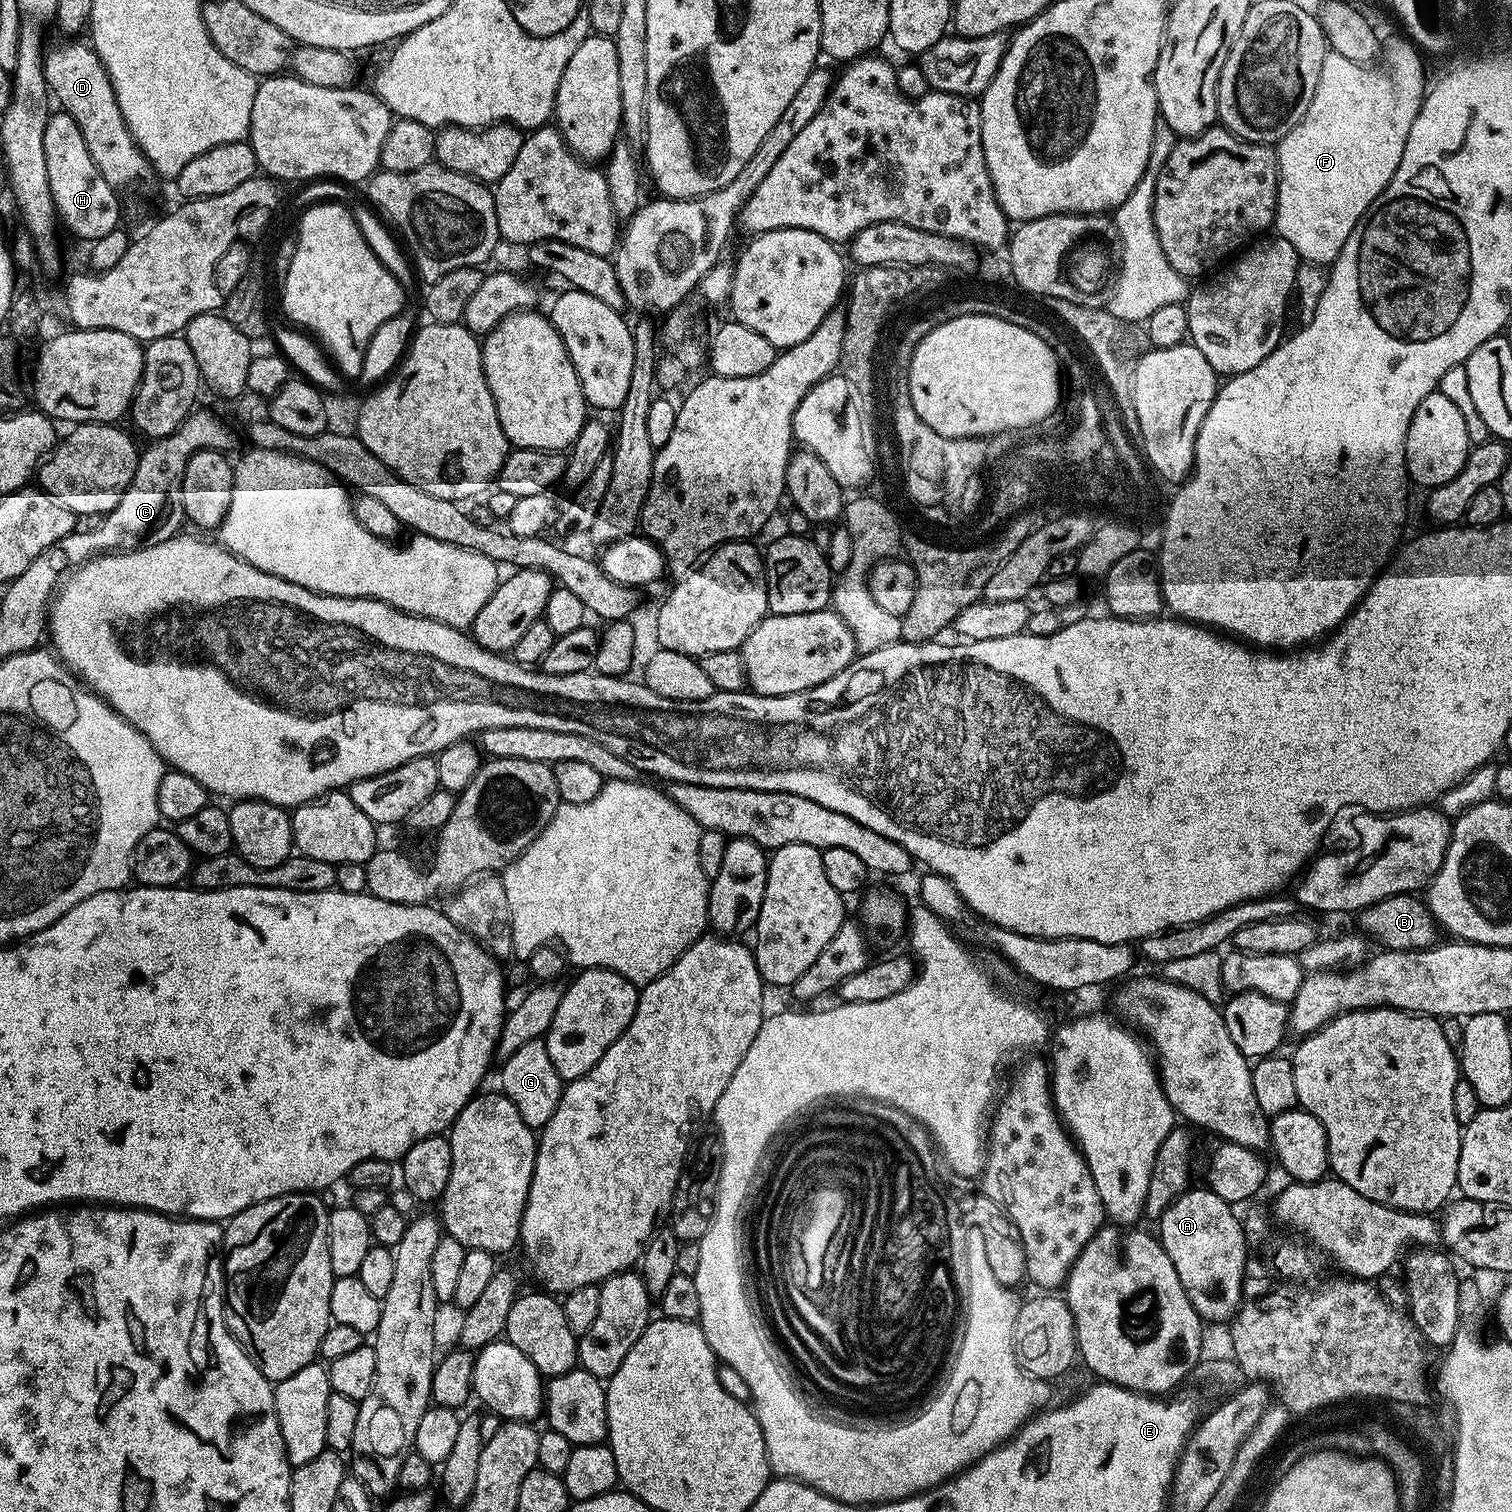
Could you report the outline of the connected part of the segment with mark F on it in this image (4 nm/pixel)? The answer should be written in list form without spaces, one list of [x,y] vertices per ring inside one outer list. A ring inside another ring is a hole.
[[[1392,40],[1388,44],[1387,41],[1386,47],[1382,52],[1384,69],[1381,72],[1376,69],[1376,66],[1355,64],[1354,62],[1350,62],[1350,58],[1342,58],[1342,54],[1331,50],[1325,51],[1324,61],[1322,62],[1322,74],[1318,74],[1318,86],[1314,90],[1314,98],[1310,102],[1310,110],[1306,110],[1304,120],[1298,122],[1298,126],[1294,126],[1294,130],[1290,130],[1290,134],[1283,136],[1279,144],[1275,145],[1276,168],[1280,172],[1280,181],[1276,187],[1276,218],[1274,228],[1279,236],[1286,238],[1286,242],[1290,242],[1290,246],[1294,246],[1294,250],[1300,256],[1301,261],[1331,266],[1338,258],[1342,246],[1346,246],[1346,238],[1350,238],[1354,226],[1358,226],[1358,222],[1364,217],[1368,207],[1376,201],[1378,194],[1382,194],[1382,190],[1386,190],[1386,186],[1394,178],[1394,170],[1398,170],[1398,162],[1402,162],[1402,150],[1406,146],[1406,138],[1410,134],[1410,126],[1420,112],[1420,104],[1426,95],[1424,64],[1420,61],[1420,58],[1422,58],[1421,53],[1411,43],[1404,40],[1403,42]]]

